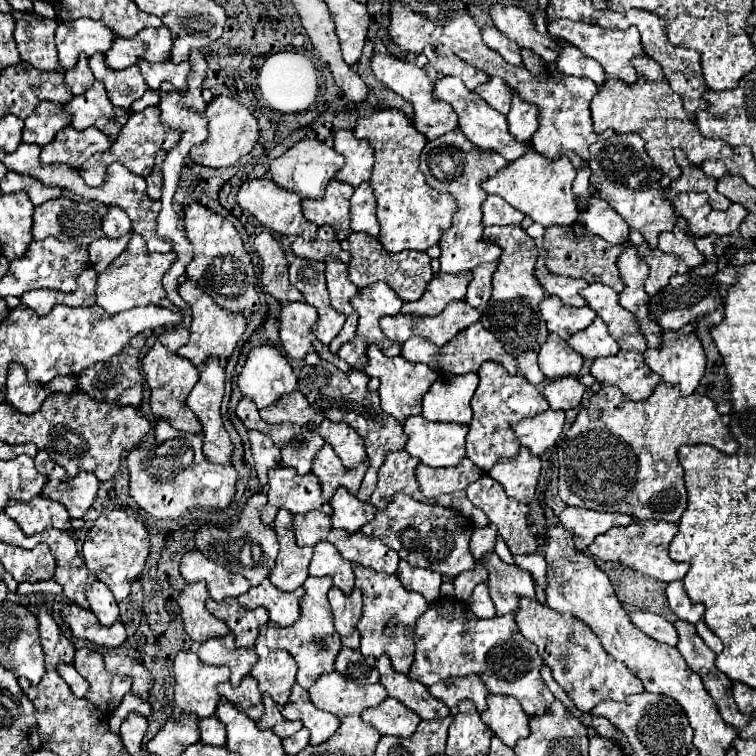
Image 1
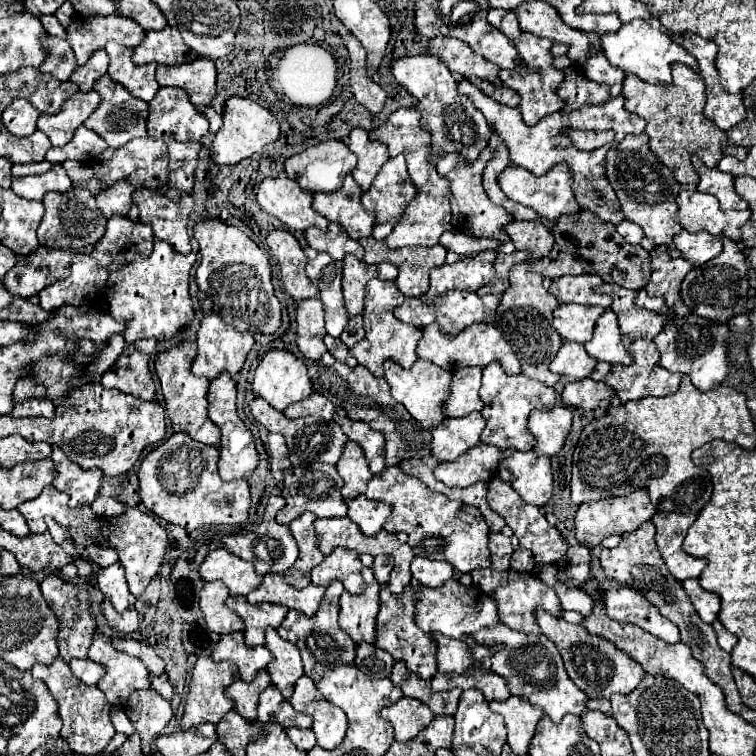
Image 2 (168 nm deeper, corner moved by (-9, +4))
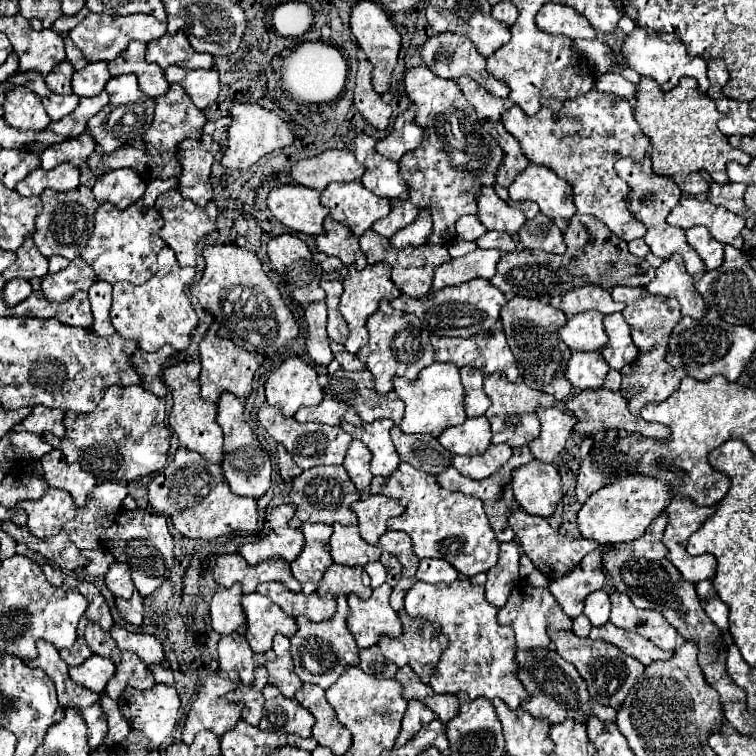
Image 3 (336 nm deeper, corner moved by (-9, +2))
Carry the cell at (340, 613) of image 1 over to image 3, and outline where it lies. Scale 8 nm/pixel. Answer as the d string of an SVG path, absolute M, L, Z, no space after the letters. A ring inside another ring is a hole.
M389 584L375 588L369 600L361 600L355 594L347 596L351 608L347 624L359 648L375 646L381 634L389 638L397 638L399 634L403 634L401 620L397 612L389 606L389 596L391 596Z

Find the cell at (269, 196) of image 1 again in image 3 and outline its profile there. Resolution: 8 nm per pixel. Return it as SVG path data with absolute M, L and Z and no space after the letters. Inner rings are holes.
M289 184L271 190L267 206L273 216L287 228L311 236L323 234L323 220L329 216L329 210L321 206L321 194L299 186Z

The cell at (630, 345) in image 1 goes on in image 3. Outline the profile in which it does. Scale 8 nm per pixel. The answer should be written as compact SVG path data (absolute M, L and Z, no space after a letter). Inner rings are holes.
M617 286L611 290L611 296L615 302L625 302L623 316L625 316L627 324L631 326L633 342L639 348L639 358L621 370L621 376L623 376L621 394L629 400L629 410L635 416L639 416L639 410L645 404L649 404L649 402L659 404L659 402L667 400L667 396L671 396L679 388L679 382L685 376L685 372L675 372L675 368L665 362L667 338L671 336L671 330L681 320L681 306L677 300L665 298L665 296L655 296L655 294L647 292L647 288L643 288L643 286L641 288L639 286L637 288Z

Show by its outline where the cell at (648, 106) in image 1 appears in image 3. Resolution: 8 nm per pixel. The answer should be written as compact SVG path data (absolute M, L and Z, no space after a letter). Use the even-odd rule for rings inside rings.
M641 78L641 82L637 84L635 120L639 122L643 134L647 134L649 140L651 140L653 170L657 174L661 174L661 176L671 176L675 180L675 184L681 188L683 194L689 194L689 196L705 196L707 194L709 182L699 174L701 170L705 170L715 182L727 184L729 182L727 172L725 172L727 162L731 162L731 160L737 160L741 164L749 164L751 162L749 154L745 154L741 150L735 150L727 142L727 136L719 132L719 128L717 128L717 120L719 118L721 118L721 112L715 108L715 102L711 102L709 96L699 92L699 84L695 82L695 78L681 78L679 84L669 92L663 92L659 88L659 84L655 80L651 80L651 78Z

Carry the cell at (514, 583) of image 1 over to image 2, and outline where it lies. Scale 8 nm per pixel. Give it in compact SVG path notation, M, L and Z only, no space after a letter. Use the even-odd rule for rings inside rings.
M509 572L509 580L503 588L495 590L495 600L497 600L497 610L499 610L499 620L507 624L509 628L515 628L517 632L533 632L541 634L539 626L535 622L535 610L543 608L553 616L561 616L561 604L557 594L553 592L551 586L543 584L535 574L523 574L523 572Z

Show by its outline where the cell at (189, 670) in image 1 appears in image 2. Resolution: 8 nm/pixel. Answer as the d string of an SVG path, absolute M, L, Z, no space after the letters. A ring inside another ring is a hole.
M201 656L195 662L193 674L191 674L191 684L189 684L189 694L187 694L187 702L185 702L185 710L183 710L183 720L181 720L181 728L193 728L201 722L213 722L217 724L229 710L233 710L233 700L225 696L225 688L239 678L239 670L235 668L235 662L213 662L207 656Z

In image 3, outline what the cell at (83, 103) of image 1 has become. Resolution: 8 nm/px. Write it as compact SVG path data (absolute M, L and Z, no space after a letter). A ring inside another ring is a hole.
M123 74L123 76L113 76L105 90L109 92L111 100L109 104L89 120L89 132L95 138L95 142L103 148L105 154L117 150L119 146L123 146L129 140L135 140L139 136L143 136L147 132L147 126L151 126L153 122L153 112L155 112L155 100L147 98L137 84L135 74Z

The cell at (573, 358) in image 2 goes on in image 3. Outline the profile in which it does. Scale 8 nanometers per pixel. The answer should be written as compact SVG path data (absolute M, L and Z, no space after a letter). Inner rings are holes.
M575 352L567 364L569 382L579 388L601 388L609 372L609 364L599 352Z

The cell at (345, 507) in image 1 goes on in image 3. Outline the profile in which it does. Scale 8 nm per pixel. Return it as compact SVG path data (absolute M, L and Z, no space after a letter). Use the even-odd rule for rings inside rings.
M371 494L367 500L359 500L351 508L359 518L359 534L369 544L377 544L377 540L387 532L387 520L405 510L399 500L381 494Z

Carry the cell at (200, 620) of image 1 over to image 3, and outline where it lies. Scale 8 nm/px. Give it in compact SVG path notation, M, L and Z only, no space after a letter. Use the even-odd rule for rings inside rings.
M235 584L231 588L219 588L211 600L211 624L217 634L239 632L241 636L247 630L247 618L241 608L243 592Z

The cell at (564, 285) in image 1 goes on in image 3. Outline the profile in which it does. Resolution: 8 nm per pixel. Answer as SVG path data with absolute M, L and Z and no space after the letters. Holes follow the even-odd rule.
M599 286L575 288L561 298L553 298L551 306L565 312L565 316L573 316L573 314L579 314L583 310L597 310L601 314L613 314L613 312L623 310L623 304L615 302L611 298L611 294Z

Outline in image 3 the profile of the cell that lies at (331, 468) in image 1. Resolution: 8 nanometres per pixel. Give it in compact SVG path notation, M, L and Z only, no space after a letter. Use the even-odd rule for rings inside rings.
M353 440L349 450L347 450L347 456L345 456L345 462L343 466L347 468L353 484L357 486L357 490L361 492L361 498L367 498L371 492L369 492L369 486L371 486L371 480L373 480L373 474L369 470L369 464L371 464L371 452L369 448L359 442L359 440Z

